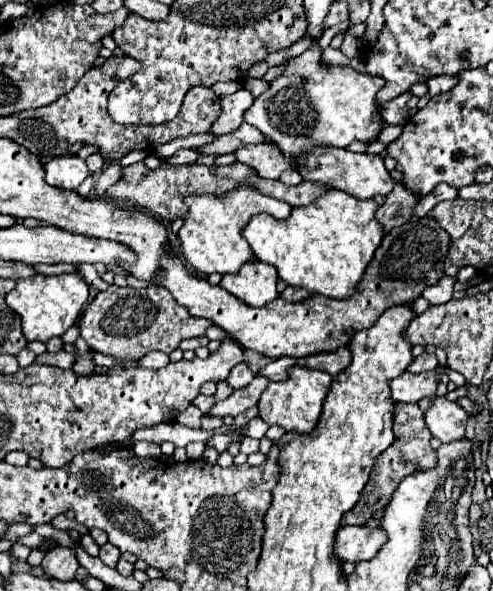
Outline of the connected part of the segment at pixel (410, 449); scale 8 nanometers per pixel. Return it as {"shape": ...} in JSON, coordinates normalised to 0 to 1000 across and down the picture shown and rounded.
{"shape":[[[801,684],[797,731],[801,731],[801,748],[781,765],[773,765],[773,772],[765,775],[765,782],[757,788],[757,802],[753,802],[744,822],[736,826],[728,849],[720,853],[716,863],[708,863],[696,873],[692,890],[744,887],[765,863],[777,863],[789,853],[789,846],[793,846],[797,832],[805,829],[813,809],[822,809],[826,802],[874,795],[886,785],[886,768],[870,751],[874,731],[870,731],[870,724],[862,717],[862,704],[858,704],[858,697],[850,694],[846,684]]]}

